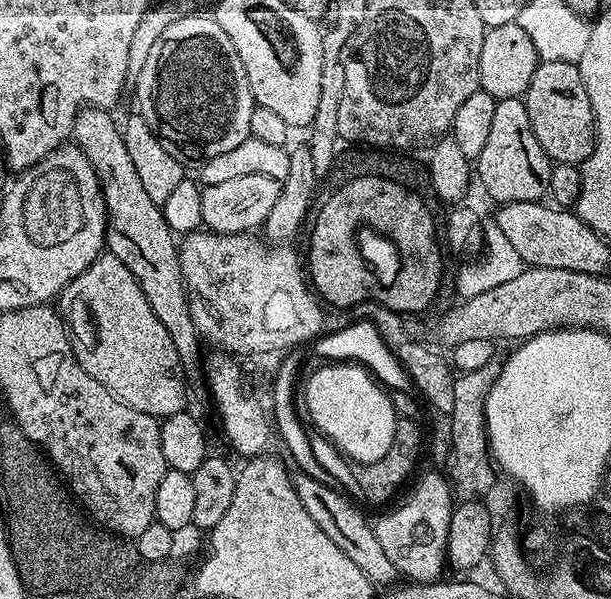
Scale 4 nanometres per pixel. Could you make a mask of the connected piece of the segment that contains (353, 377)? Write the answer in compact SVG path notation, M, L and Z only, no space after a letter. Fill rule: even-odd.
M330 365L332 367L320 367L308 379L308 384L303 384L302 393L304 389L304 403L308 406L308 415L312 418L312 423L341 451L344 455L349 455L353 460L353 464L359 465L361 463L373 463L378 461L378 457L383 457L386 449L390 449L390 441L394 441L394 429L396 428L396 420L398 418L396 410L392 407L392 400L389 392L363 366L360 365Z

